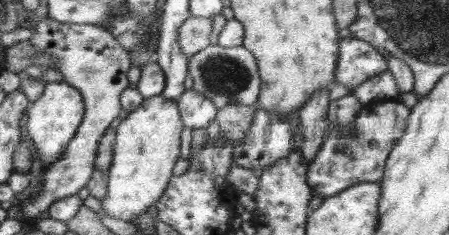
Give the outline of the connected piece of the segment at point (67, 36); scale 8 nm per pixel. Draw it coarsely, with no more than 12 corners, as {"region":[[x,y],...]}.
{"region":[[49,17],[31,42],[88,106],[64,158],[20,201],[37,219],[92,181],[132,54],[107,27]]}

